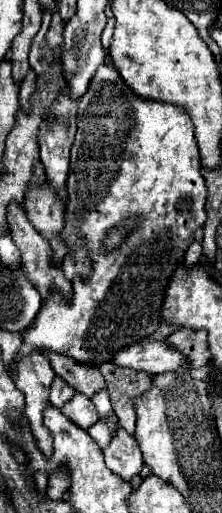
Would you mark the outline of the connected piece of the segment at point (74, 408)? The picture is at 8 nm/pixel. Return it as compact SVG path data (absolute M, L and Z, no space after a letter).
M76 393L72 397L72 401L62 407L62 413L70 421L74 421L74 425L80 425L80 429L84 429L84 431L88 431L100 419L92 401L88 397L84 397L82 393Z

